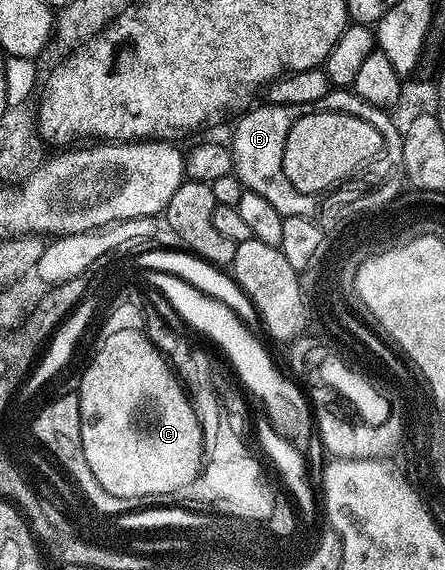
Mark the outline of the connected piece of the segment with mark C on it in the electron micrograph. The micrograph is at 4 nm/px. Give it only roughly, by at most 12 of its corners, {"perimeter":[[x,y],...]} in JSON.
{"perimeter":[[112,329],[81,380],[81,444],[113,496],[199,476],[201,427],[149,339]]}

